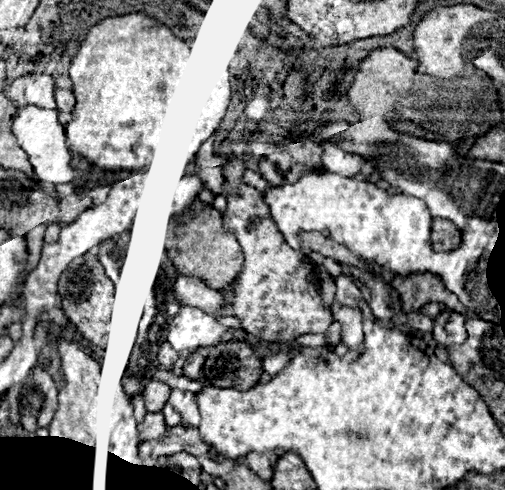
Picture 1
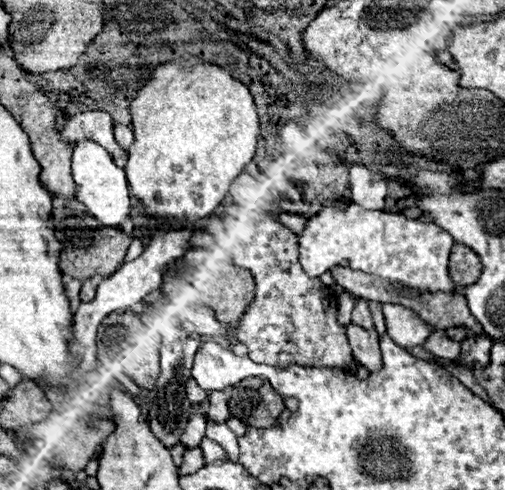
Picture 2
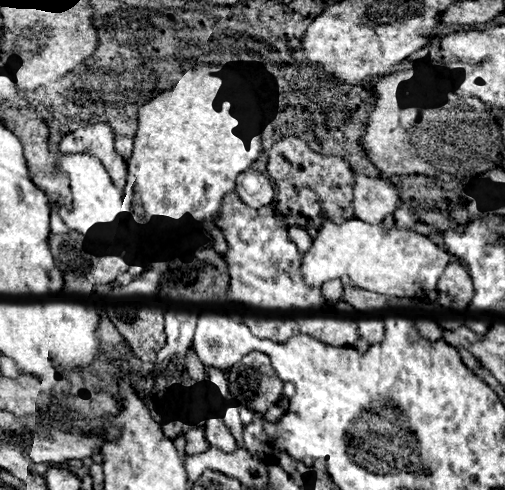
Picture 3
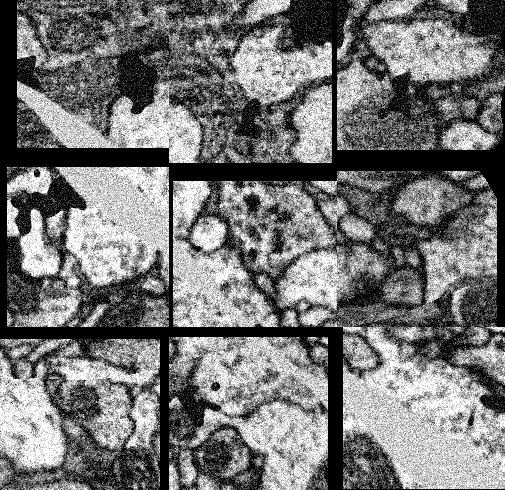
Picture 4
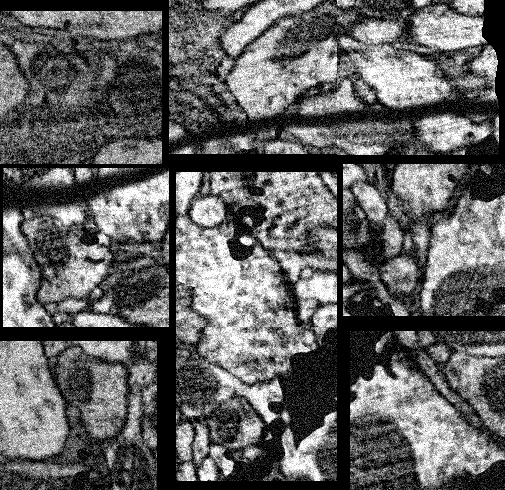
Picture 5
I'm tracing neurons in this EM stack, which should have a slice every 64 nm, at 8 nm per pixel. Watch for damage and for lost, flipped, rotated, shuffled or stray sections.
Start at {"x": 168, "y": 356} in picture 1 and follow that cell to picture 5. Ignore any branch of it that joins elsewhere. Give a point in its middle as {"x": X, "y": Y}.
{"x": 151, "y": 436}

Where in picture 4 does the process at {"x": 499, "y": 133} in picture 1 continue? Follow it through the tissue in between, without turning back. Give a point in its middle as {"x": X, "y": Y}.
{"x": 427, "y": 202}

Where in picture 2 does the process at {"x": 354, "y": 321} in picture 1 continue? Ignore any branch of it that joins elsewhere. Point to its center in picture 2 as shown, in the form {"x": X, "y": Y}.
{"x": 366, "y": 345}

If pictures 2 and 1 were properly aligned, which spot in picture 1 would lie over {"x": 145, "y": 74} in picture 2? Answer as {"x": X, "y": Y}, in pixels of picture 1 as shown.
{"x": 89, "y": 36}

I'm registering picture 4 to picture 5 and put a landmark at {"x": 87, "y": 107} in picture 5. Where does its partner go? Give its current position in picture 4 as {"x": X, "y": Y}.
{"x": 105, "y": 65}

